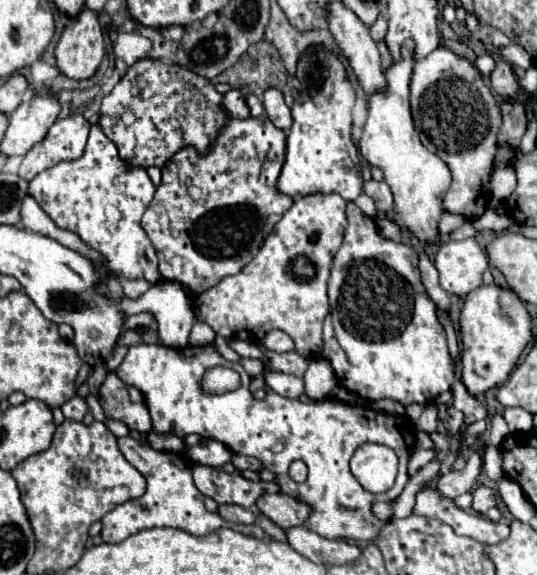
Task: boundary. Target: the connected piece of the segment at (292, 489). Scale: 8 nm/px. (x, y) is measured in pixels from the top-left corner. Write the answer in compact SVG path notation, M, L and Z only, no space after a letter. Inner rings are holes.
M161 344L129 346L127 356L115 372L127 386L135 386L145 394L145 406L151 410L153 430L157 434L179 434L179 438L185 438L187 434L199 434L203 438L223 442L235 454L257 458L263 468L275 474L275 484L279 484L285 494L299 496L313 504L313 514L303 526L323 538L363 542L375 540L385 522L381 522L371 512L371 506L377 502L377 498L399 498L405 484L409 482L407 464L411 446L407 444L407 436L413 434L413 426L405 416L375 412L371 408L351 406L339 400L303 404L299 400L283 398L273 390L269 390L269 400L255 400L249 390L249 374L243 370L243 366L225 360L211 344L187 346L179 350ZM215 366L225 366L239 372L241 386L221 396L205 392L201 380L205 370ZM363 442L385 444L399 456L397 482L391 490L379 496L363 490L363 486L349 472L349 458ZM297 458L301 458L309 468L309 476L303 484L293 482L287 474L289 464Z

